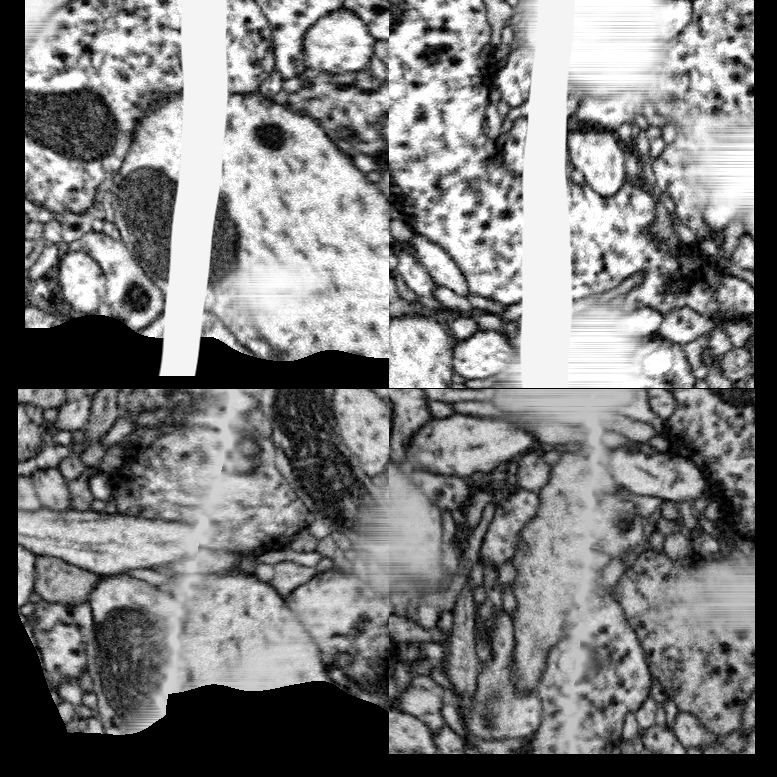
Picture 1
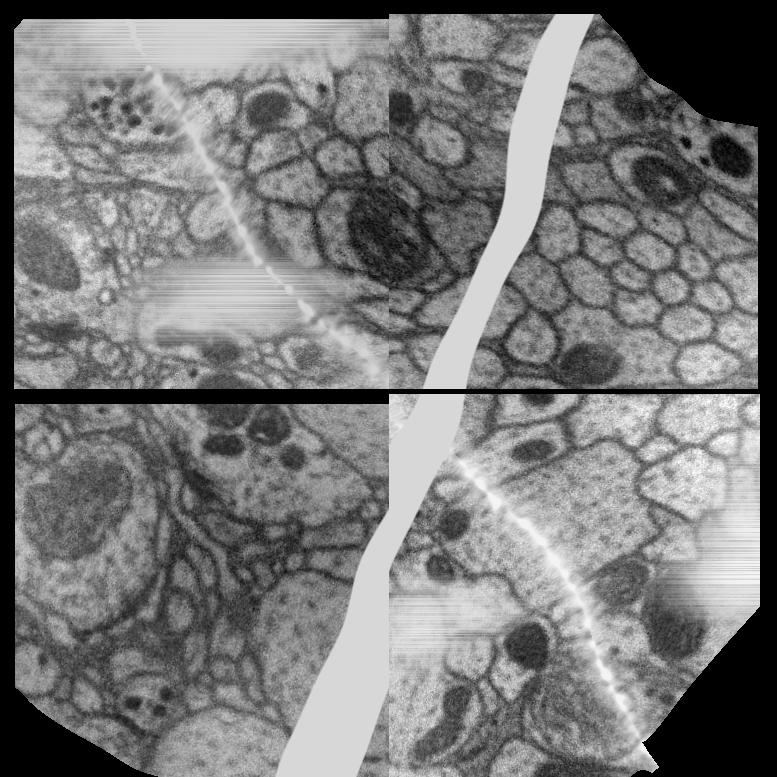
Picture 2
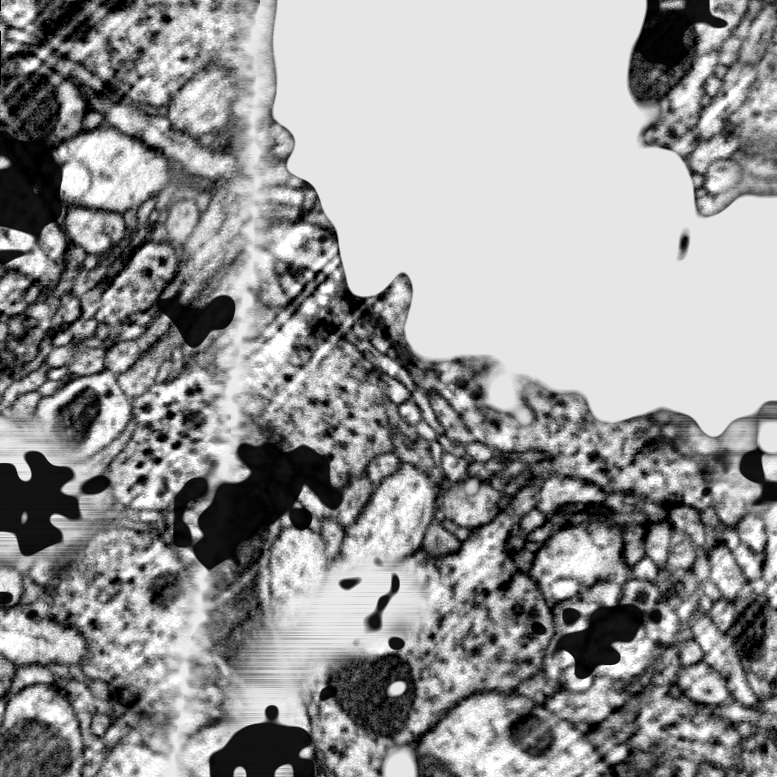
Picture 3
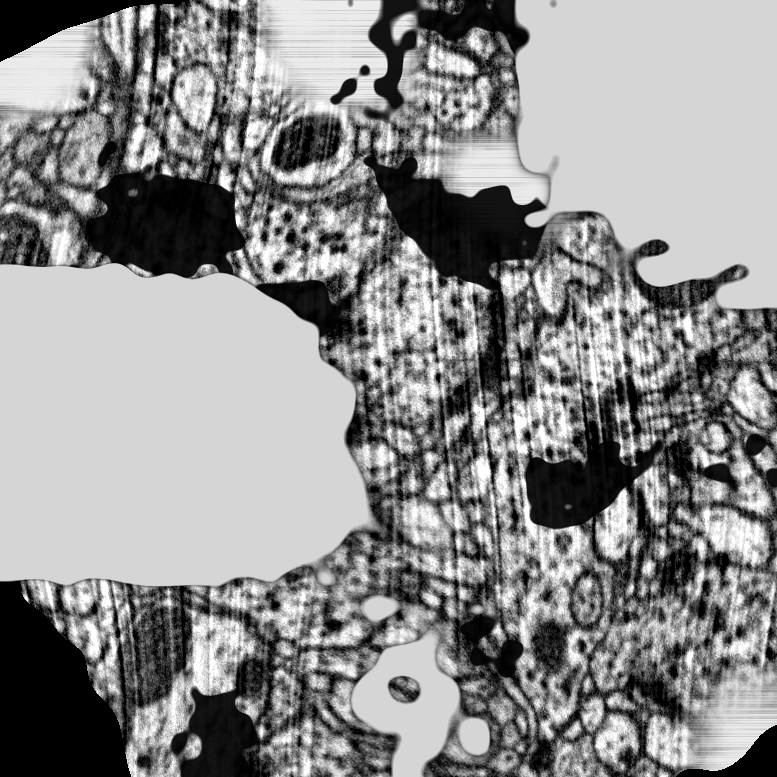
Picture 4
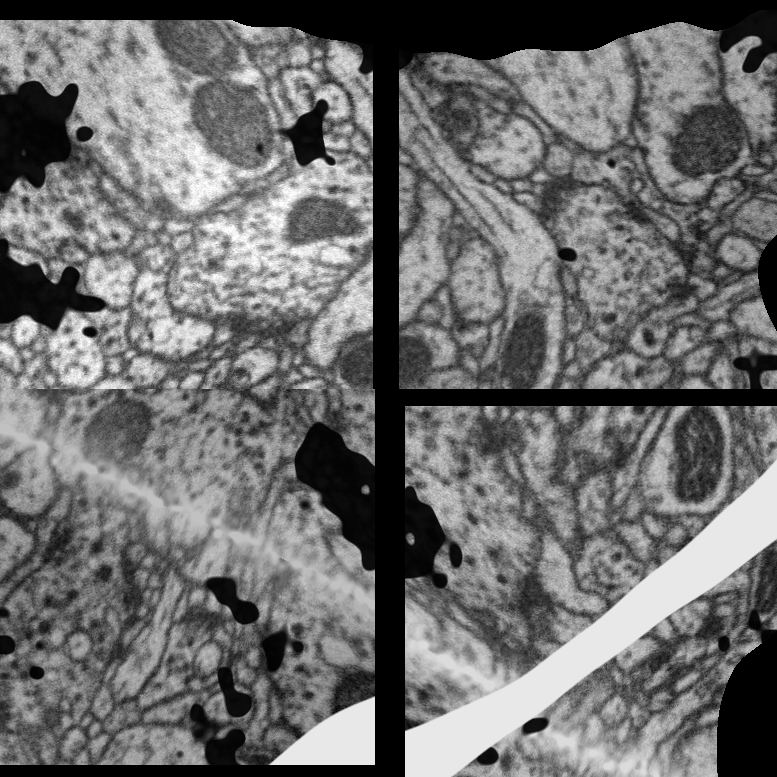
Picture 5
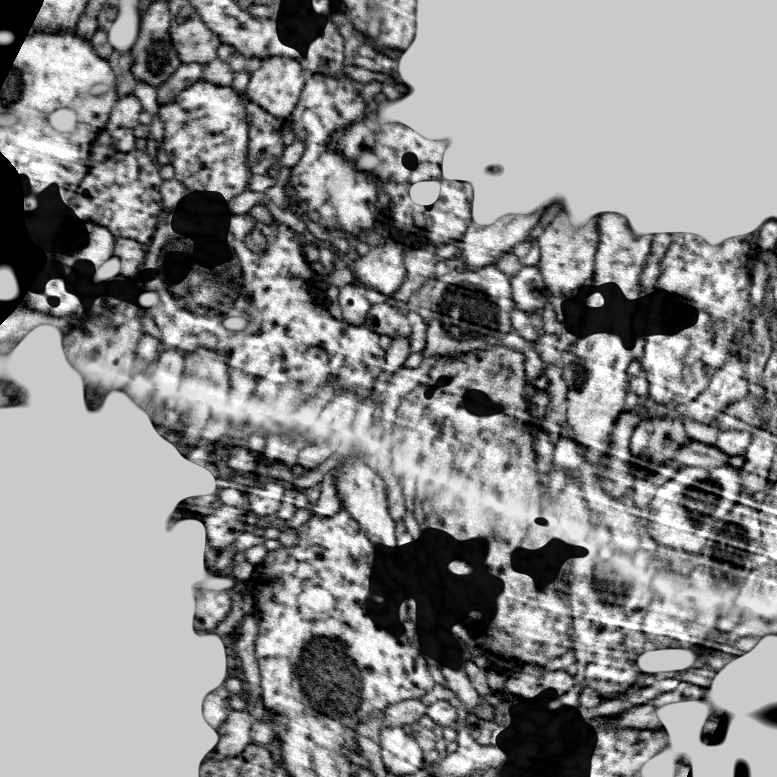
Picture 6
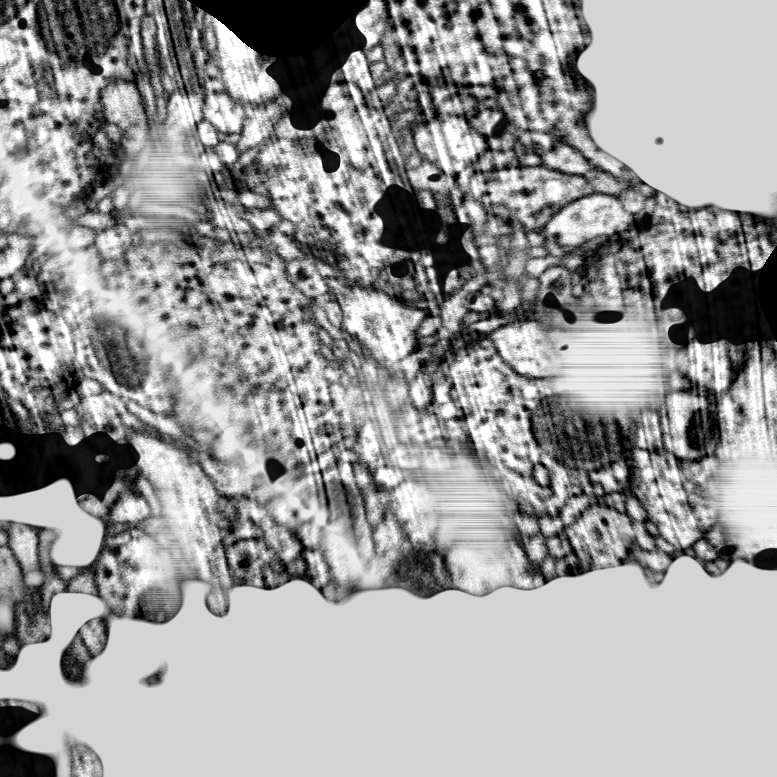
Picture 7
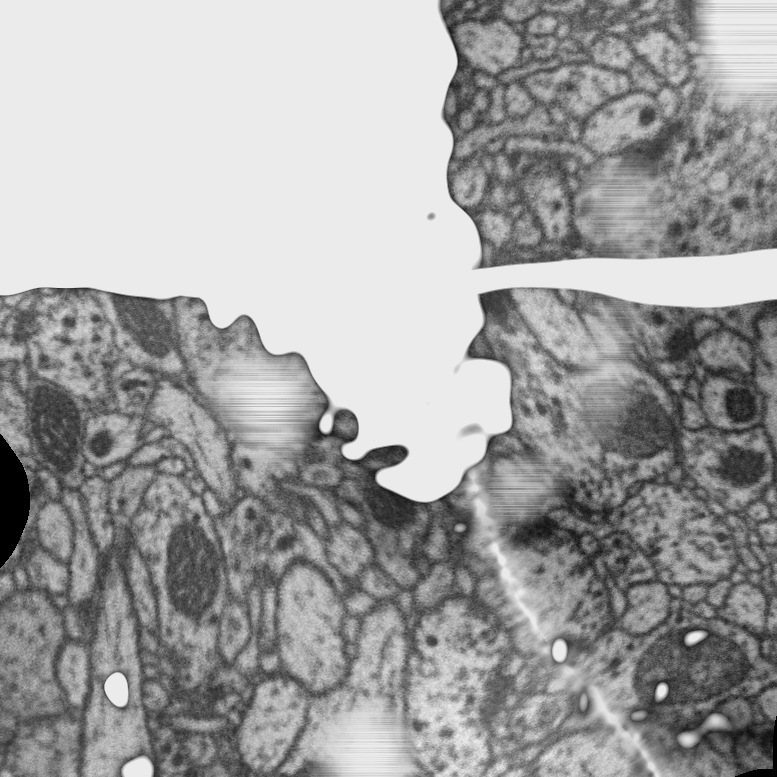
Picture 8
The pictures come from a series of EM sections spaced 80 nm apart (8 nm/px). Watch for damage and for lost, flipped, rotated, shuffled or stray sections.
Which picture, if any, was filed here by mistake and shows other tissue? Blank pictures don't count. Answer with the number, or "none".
2

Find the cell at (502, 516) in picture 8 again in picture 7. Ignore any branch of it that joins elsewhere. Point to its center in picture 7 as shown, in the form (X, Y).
(419, 508)

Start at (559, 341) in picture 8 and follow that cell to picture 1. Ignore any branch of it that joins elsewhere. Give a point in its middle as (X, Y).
(603, 161)

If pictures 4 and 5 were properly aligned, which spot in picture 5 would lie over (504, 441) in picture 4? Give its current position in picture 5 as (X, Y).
(279, 435)

